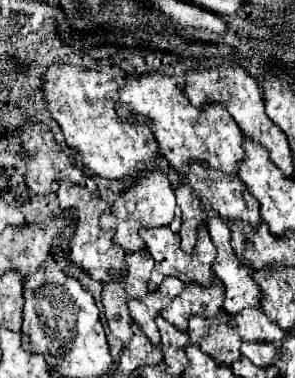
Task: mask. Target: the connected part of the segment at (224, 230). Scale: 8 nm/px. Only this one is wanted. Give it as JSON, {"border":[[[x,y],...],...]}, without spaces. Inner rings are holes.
{"border":[[[209,218],[209,234],[217,246],[217,262],[213,272],[225,286],[225,312],[235,318],[245,308],[261,308],[261,286],[253,278],[253,270],[243,264],[231,248],[231,232],[219,218]]]}

